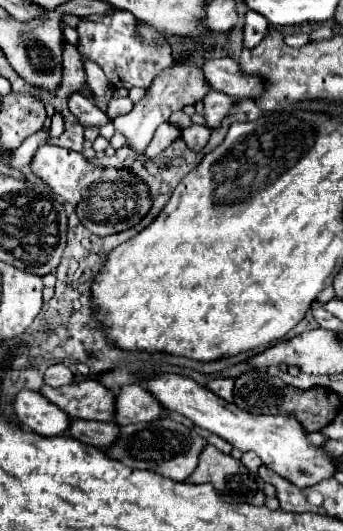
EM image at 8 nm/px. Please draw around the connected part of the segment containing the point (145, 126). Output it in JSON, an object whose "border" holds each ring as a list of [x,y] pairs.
{"border":[[[185,61],[185,63],[175,63],[173,69],[165,69],[165,73],[161,73],[161,77],[157,77],[157,81],[153,81],[151,89],[145,93],[145,97],[131,109],[131,113],[127,115],[121,115],[121,117],[115,117],[113,119],[113,125],[117,131],[121,131],[129,145],[137,151],[137,153],[143,153],[149,145],[149,141],[153,139],[153,133],[155,129],[169,121],[169,115],[173,111],[179,111],[187,105],[195,105],[199,101],[205,99],[205,95],[211,91],[203,71],[197,69],[197,65],[193,61]]]}

